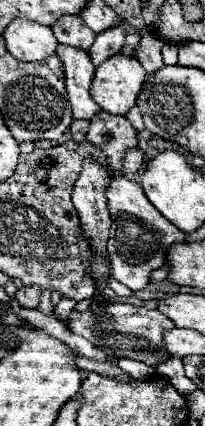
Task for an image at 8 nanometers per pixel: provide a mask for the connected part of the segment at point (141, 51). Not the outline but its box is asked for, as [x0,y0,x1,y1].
[135,29,165,73]

